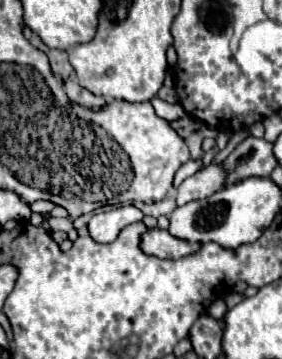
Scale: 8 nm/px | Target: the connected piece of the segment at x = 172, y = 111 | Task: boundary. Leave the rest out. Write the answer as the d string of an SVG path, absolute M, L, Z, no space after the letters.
M153 97L151 103L155 107L155 113L165 121L179 121L179 119L187 117L187 111L179 103L167 103L167 101L159 99L159 97Z

